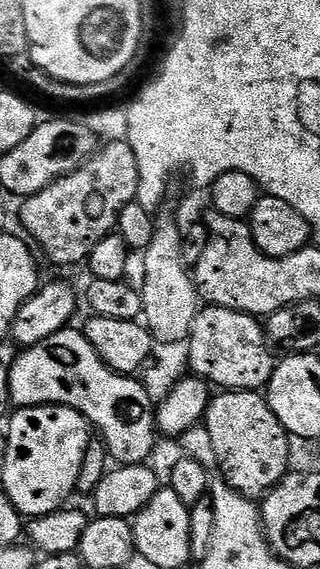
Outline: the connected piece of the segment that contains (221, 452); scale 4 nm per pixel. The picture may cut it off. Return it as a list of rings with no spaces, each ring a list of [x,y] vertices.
[[[225,390],[217,395],[217,398],[215,395],[209,401],[208,410],[203,416],[210,432],[210,444],[214,444],[215,469],[220,469],[219,477],[230,488],[234,488],[234,492],[253,500],[263,499],[283,478],[288,477],[288,461],[292,458],[293,439],[278,420],[278,416],[274,416],[263,393],[254,390]]]

